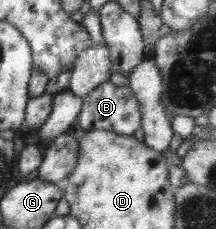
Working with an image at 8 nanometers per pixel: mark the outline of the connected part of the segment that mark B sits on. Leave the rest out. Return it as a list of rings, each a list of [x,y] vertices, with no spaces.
[[[107,81],[85,95],[82,100],[83,110],[76,120],[79,131],[104,130],[133,136],[141,127],[141,105],[137,104],[131,89],[127,86],[115,86]]]

